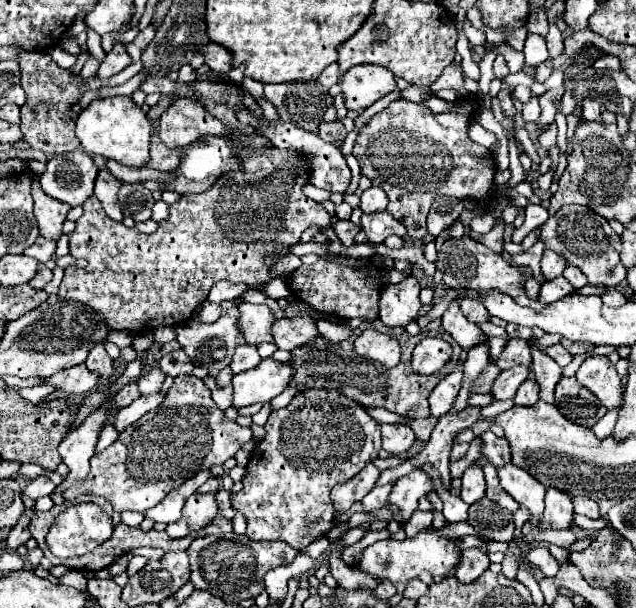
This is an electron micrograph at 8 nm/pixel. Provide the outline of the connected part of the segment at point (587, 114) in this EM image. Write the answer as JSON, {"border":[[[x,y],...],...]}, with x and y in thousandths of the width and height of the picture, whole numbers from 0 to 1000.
{"border":[[[920,164],[917,168],[917,194],[920,197],[929,197],[929,201],[942,201],[942,204],[948,204],[948,197],[945,197],[945,174],[942,174],[942,168],[936,168],[936,164]]]}

